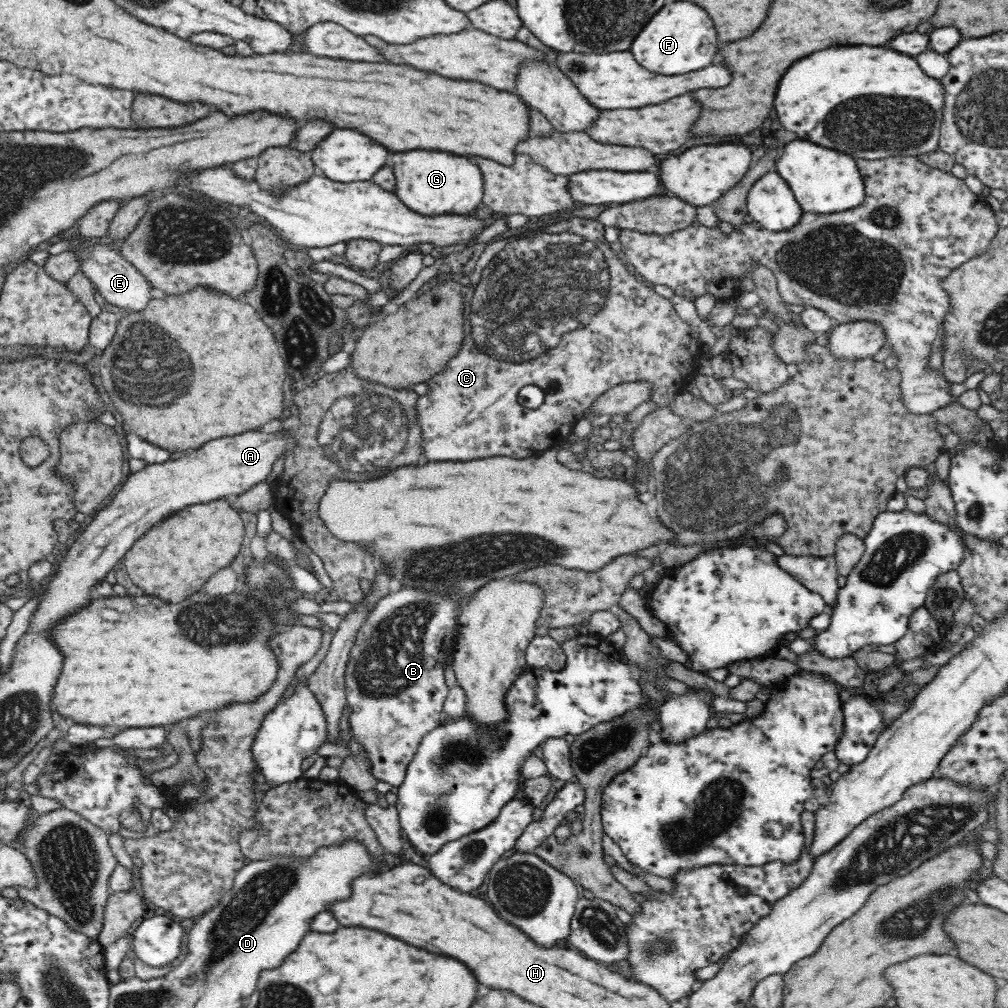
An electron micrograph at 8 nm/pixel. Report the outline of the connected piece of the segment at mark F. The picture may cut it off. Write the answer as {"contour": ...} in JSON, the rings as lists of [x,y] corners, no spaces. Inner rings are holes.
{"contour":[[[667,1],[664,8],[658,10],[634,38],[630,52],[634,54],[636,62],[650,72],[666,75],[687,74],[712,62],[716,44],[718,40],[712,20],[703,8],[693,2]]]}

